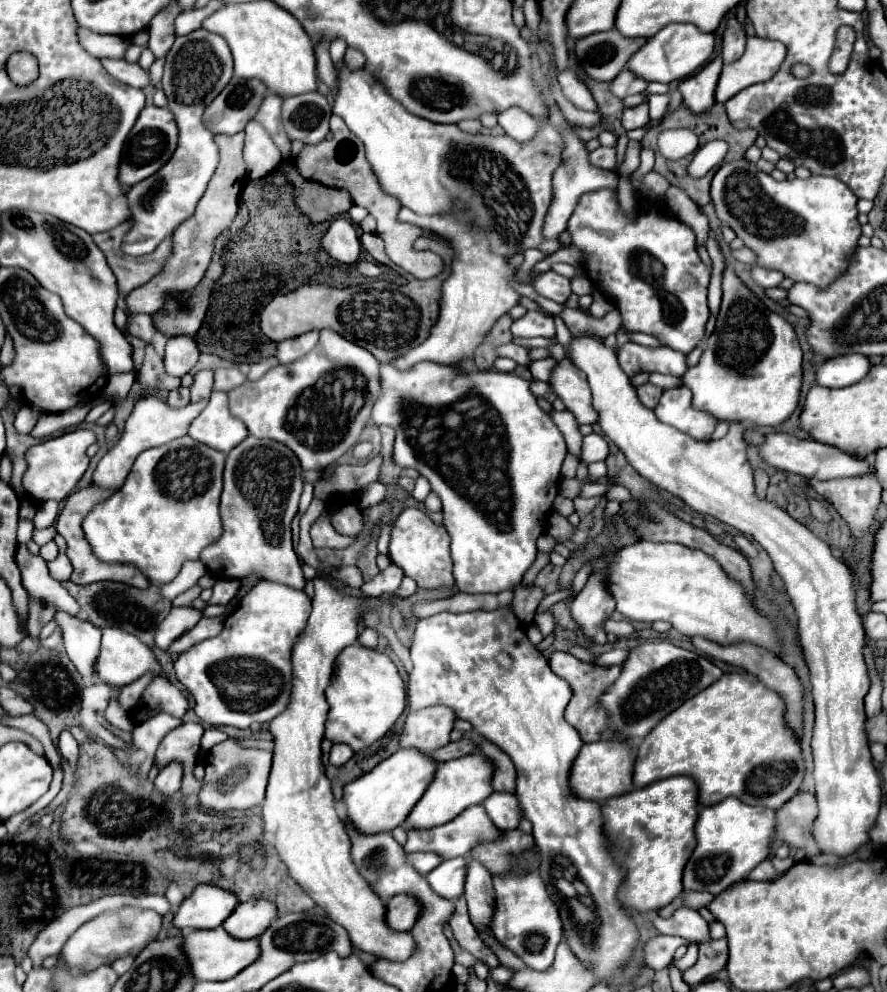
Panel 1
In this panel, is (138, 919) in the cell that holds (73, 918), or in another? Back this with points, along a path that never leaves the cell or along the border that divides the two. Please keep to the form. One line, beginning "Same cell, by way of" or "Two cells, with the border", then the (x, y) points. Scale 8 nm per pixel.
Two cells, with the border (65, 945), (69, 937), (83, 923), (95, 919), (96, 916), (110, 910), (119, 910), (123, 907), (131, 906), (144, 910), (155, 910), (162, 916)

